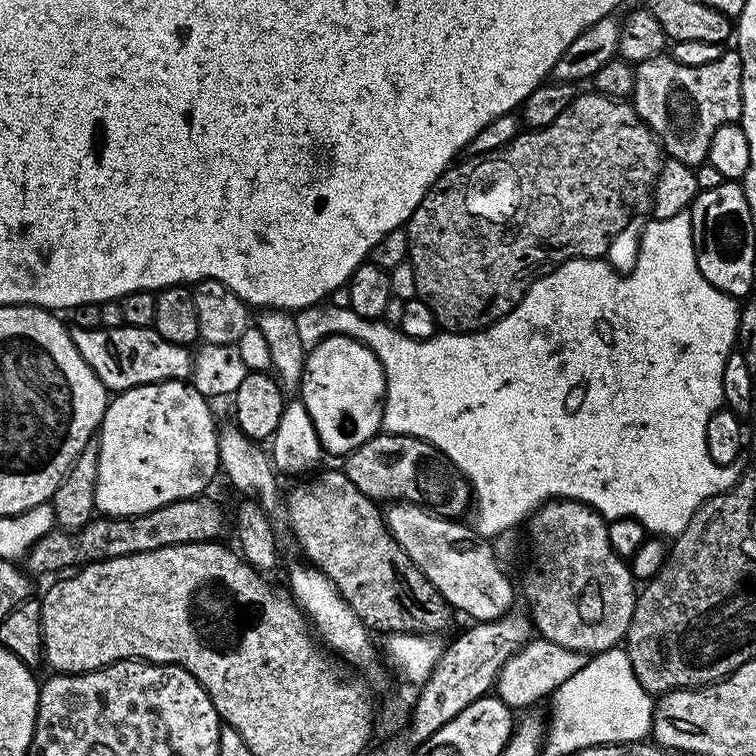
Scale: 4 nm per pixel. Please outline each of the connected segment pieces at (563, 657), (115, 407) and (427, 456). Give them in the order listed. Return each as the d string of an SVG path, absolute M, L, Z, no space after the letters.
M533 638L508 659L506 666L502 666L494 685L495 695L513 710L528 708L543 696L544 699L551 697L566 678L574 678L574 674L582 670L585 661L585 653L563 648L543 638Z
M183 380L154 382L115 393L109 399L108 409L100 423L98 439L100 453L95 511L105 516L137 516L172 502L189 500L201 495L204 487L218 476L217 417L211 412L208 398Z
M381 431L348 453L343 461L342 471L371 500L418 504L435 512L437 516L463 517L463 512L467 508L469 511L470 501L473 499L468 480L444 457L443 452L413 436Z

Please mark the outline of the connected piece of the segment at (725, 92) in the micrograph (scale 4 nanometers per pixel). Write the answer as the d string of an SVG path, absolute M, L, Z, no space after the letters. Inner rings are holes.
M724 50L717 61L706 65L683 65L671 55L661 54L653 60L644 60L634 68L636 77L630 103L646 126L658 137L660 147L671 159L695 166L705 163L714 130L735 124L742 114L742 58L735 50Z

